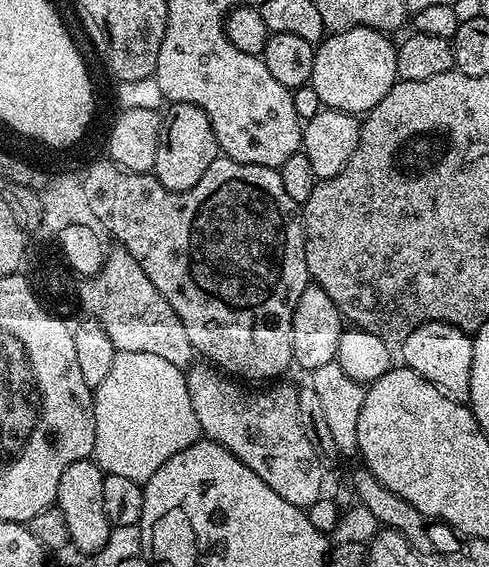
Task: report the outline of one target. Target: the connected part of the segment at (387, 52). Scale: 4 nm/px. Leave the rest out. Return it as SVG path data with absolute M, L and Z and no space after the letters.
M359 25L341 33L325 36L324 40L315 46L316 58L310 82L310 89L316 92L317 99L321 101L319 104L325 109L337 109L353 115L367 115L398 80L396 76L397 46L394 41L392 45L392 40L389 34L381 33L380 30L373 29L371 25Z

